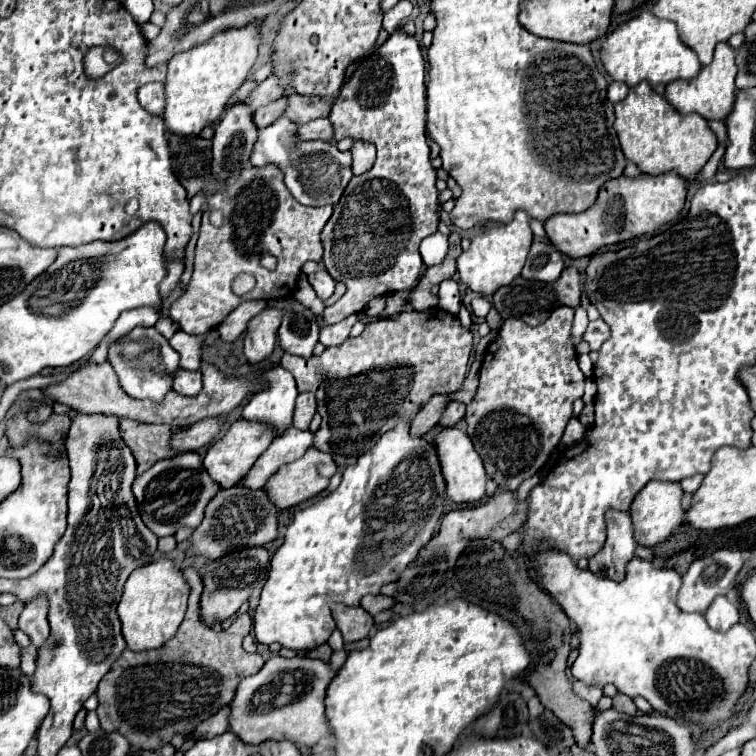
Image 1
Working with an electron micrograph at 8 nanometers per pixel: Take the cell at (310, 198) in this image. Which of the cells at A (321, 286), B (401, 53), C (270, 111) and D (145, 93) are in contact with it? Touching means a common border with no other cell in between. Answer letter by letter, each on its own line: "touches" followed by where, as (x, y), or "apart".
A: apart
B: touches (343, 191)
C: touches (271, 123)
D: apart

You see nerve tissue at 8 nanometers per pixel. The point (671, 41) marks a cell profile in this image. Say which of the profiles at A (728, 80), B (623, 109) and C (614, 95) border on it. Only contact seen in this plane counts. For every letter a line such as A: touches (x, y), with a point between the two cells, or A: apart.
A: touches (685, 79)
B: touches (642, 81)
C: touches (622, 82)

